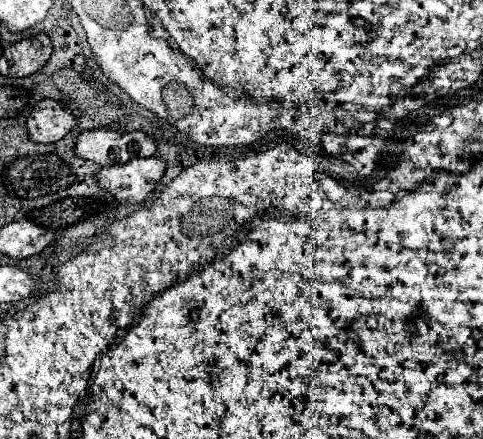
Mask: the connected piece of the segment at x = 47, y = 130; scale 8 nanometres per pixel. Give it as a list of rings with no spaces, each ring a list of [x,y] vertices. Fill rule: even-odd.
[[[43,99],[39,101],[29,119],[27,129],[29,137],[37,143],[55,143],[71,133],[75,127],[75,115],[65,107],[63,101]]]

